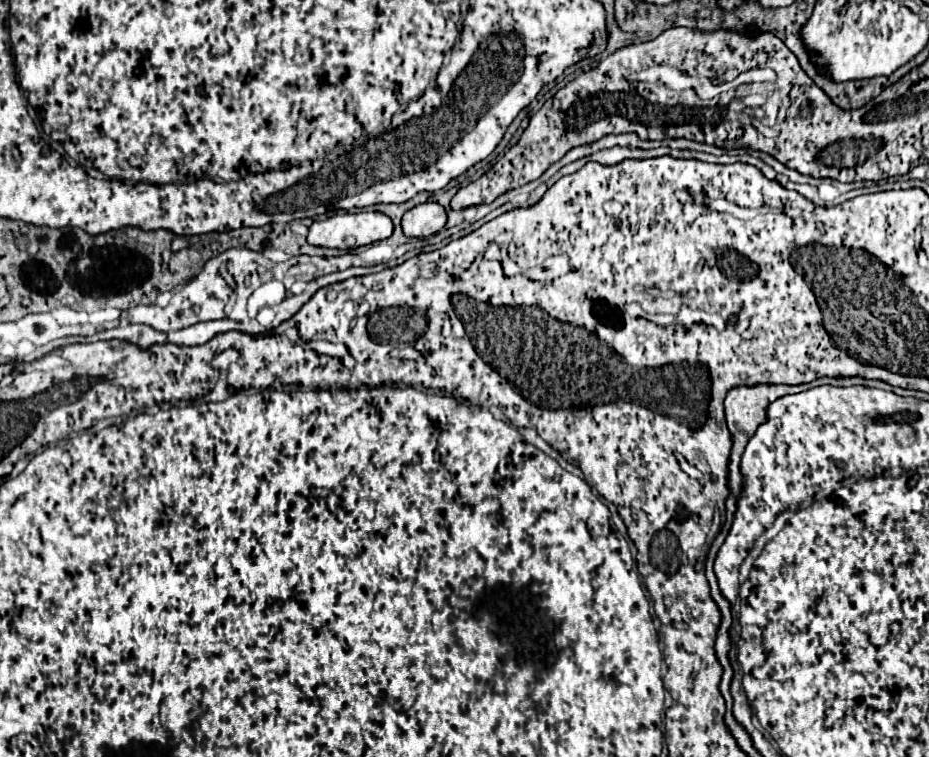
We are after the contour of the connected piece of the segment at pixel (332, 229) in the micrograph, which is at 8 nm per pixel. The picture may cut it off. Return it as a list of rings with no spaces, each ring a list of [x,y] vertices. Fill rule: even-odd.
[[[379,211],[343,213],[327,219],[313,221],[309,227],[307,243],[319,247],[355,249],[391,237],[393,221]]]

